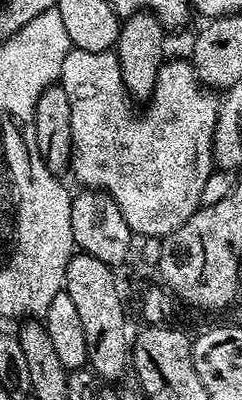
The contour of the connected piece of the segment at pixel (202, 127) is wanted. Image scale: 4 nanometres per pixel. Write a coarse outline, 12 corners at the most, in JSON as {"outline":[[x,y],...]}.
{"outline":[[71,47],[70,168],[139,237],[203,203],[219,97],[167,59],[143,112]]}

